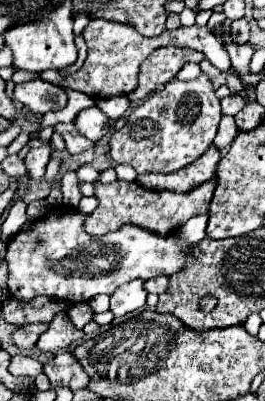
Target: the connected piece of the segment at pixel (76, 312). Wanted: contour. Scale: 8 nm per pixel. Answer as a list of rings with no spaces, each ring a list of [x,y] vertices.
[[[87,302],[73,303],[67,310],[69,319],[74,326],[82,330],[84,326],[93,320],[94,313]]]

